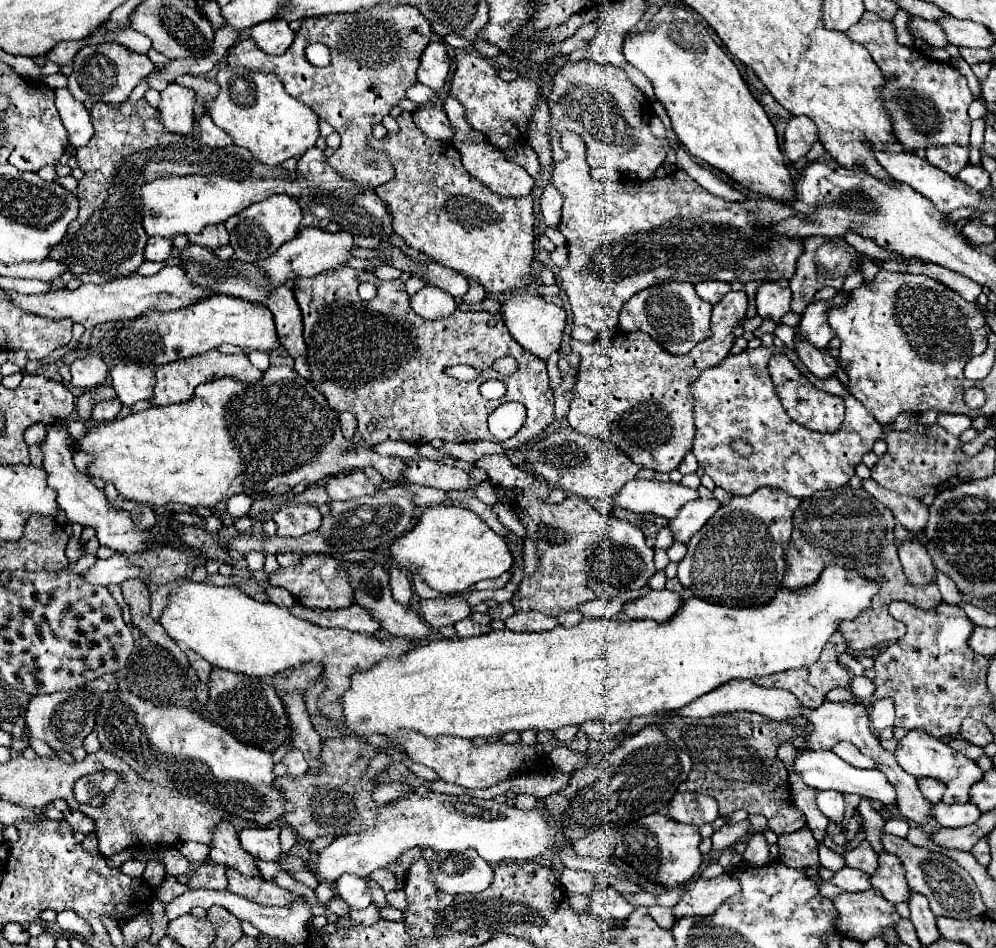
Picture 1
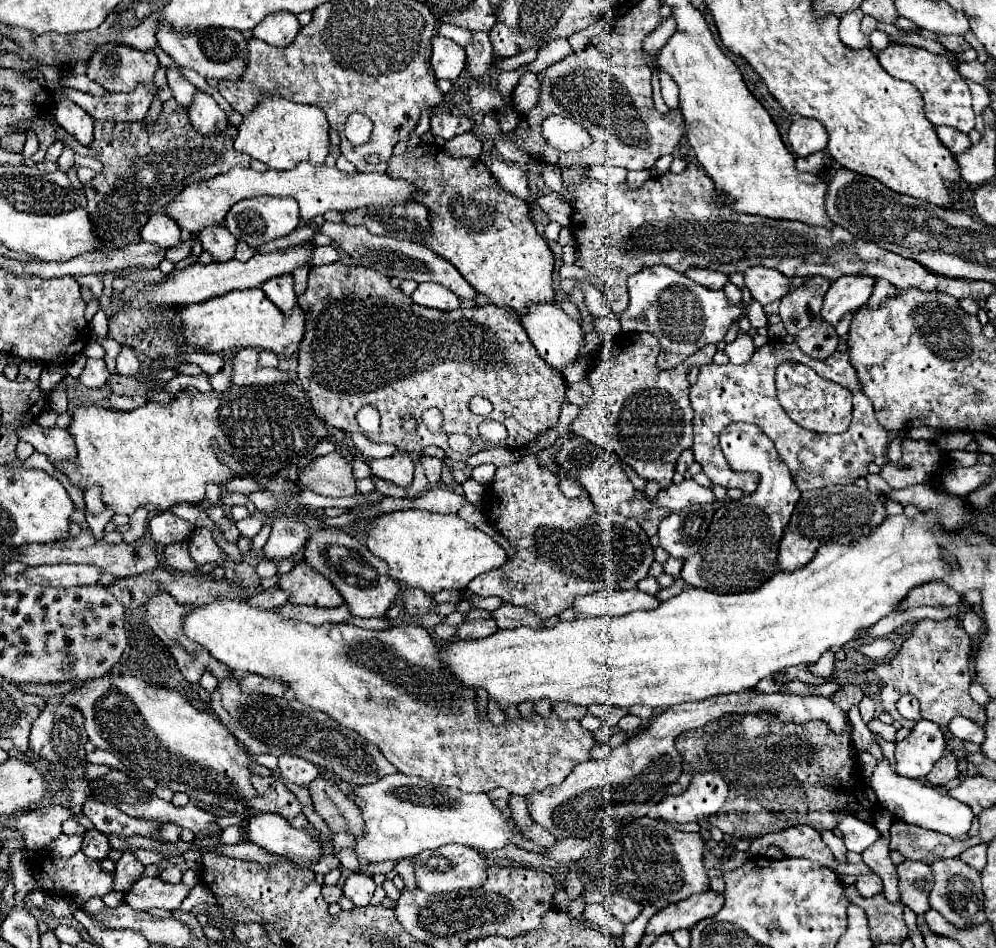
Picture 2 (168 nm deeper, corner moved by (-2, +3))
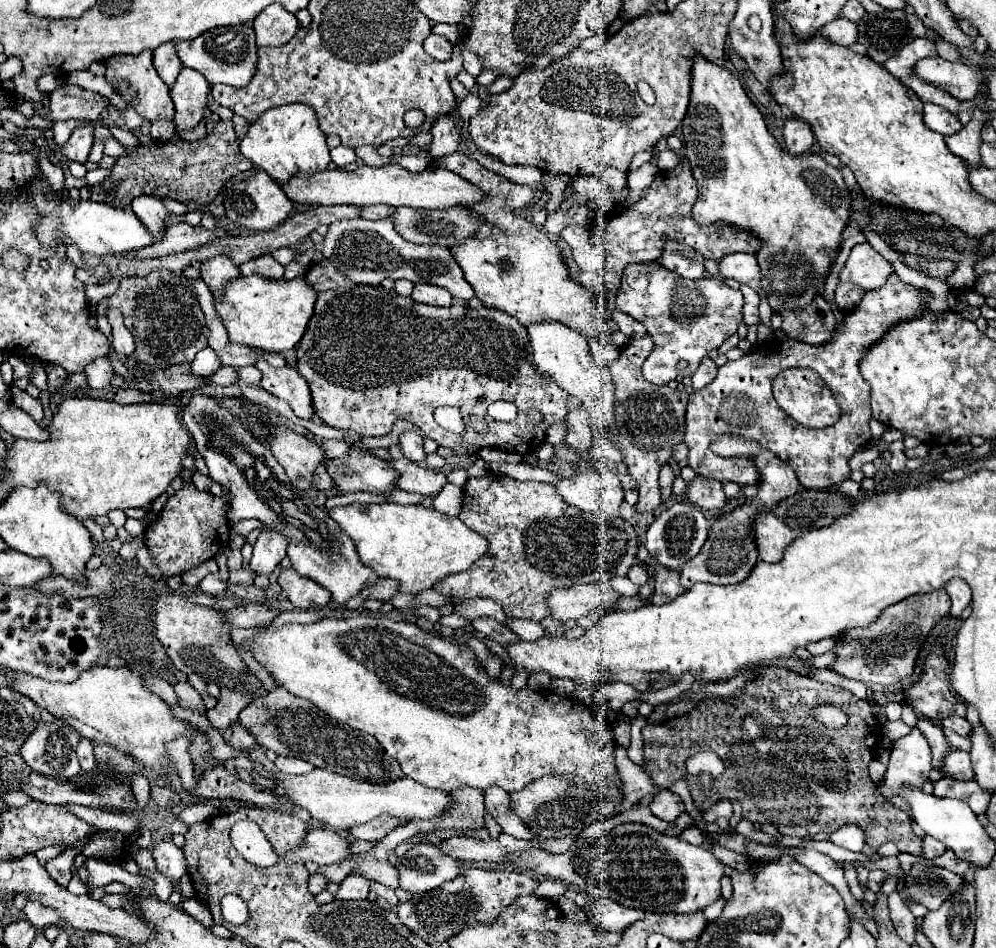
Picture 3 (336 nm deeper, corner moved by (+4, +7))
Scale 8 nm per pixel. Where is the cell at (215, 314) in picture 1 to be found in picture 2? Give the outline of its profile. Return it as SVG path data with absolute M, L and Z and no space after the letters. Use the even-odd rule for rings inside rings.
M261 288L251 290L233 290L231 294L179 308L181 318L181 340L185 346L195 346L201 352L227 352L237 348L255 348L269 350L279 356L293 356L303 338L305 318L303 310L295 308L289 318L281 314L281 310L265 298Z

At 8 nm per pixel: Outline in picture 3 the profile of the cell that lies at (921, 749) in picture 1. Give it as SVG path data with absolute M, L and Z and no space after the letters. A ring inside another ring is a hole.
M913 728L911 734L893 742L891 758L883 778L879 780L879 792L883 800L899 796L903 786L921 788L929 780L931 772L931 750L925 736Z

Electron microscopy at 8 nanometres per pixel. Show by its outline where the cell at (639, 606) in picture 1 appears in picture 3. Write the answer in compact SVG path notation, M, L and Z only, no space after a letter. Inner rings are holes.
M577 584L549 592L549 608L555 620L567 622L587 616L597 606L611 606L617 598L619 594L605 584Z

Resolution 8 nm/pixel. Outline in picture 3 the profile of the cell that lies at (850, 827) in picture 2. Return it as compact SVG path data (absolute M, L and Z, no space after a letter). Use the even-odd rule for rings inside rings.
M847 824L843 828L839 828L835 834L829 836L829 840L841 848L847 848L851 852L861 852L863 848L863 830L859 826L853 826L853 824Z

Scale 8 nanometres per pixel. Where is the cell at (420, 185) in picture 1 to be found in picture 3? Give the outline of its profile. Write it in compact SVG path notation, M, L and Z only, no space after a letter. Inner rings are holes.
M461 152L439 158L431 166L449 168L461 178L481 186L481 190L485 192L485 198L479 204L473 204L471 210L473 214L483 216L487 224L481 226L477 238L471 238L451 250L455 260L463 268L467 282L473 286L477 298L487 308L503 310L509 316L517 318L523 326L553 320L577 330L585 338L611 342L613 330L607 326L605 308L599 306L599 298L585 286L571 280L561 248L553 244L543 230L513 212L533 198L531 186L513 184L507 178L485 170L479 162L467 158Z

